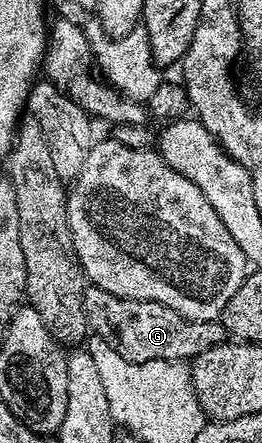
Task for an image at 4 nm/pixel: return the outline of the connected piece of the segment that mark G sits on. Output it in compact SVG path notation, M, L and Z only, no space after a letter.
M96 287L85 290L85 319L88 328L96 336L102 337L111 348L119 351L119 355L123 355L123 359L131 363L185 363L203 351L216 345L224 345L227 341L227 334L220 320L192 321L163 303L123 299L119 295L111 295Z

